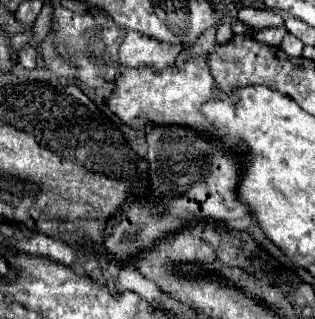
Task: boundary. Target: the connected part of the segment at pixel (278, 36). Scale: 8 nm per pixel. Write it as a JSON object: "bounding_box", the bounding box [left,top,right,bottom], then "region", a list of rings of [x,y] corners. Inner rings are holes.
{"bounding_box":[253,26,287,46],"region":[[[280,26],[254,31],[253,38],[255,38],[259,42],[269,44],[270,46],[279,46],[285,34],[287,34],[285,26]]]}

